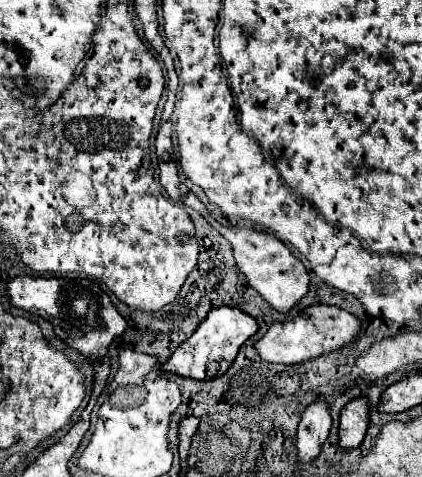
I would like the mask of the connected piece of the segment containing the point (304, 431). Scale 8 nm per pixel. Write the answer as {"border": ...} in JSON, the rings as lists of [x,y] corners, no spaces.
{"border":[[[325,399],[313,401],[301,417],[299,423],[299,433],[297,433],[297,449],[299,449],[299,459],[301,461],[311,461],[319,455],[321,445],[325,443],[329,429],[331,429],[331,413],[329,413],[329,403]]]}

